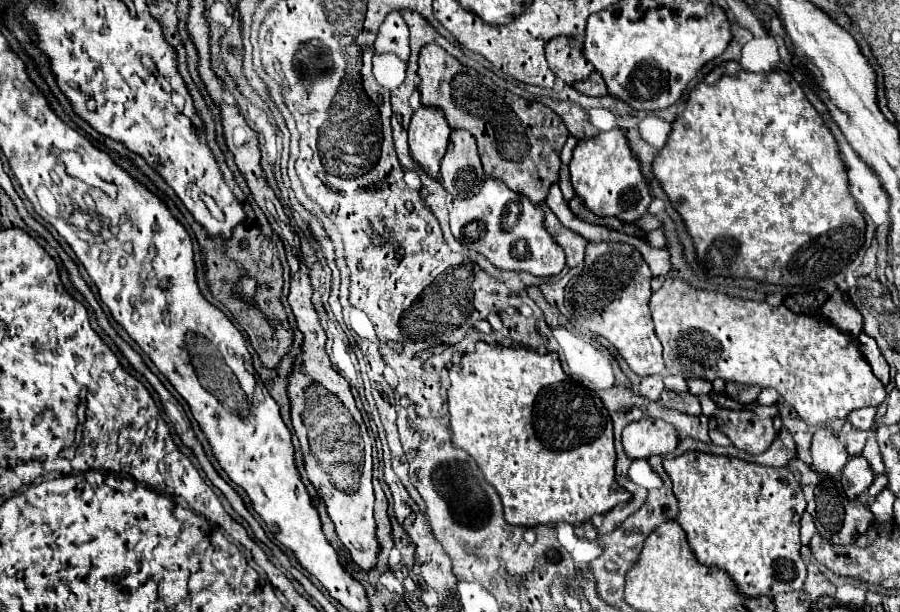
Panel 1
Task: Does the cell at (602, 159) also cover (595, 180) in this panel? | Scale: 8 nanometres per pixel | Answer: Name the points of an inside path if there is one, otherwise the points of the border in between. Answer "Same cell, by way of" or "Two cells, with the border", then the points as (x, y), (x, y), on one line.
Same cell, by way of (593, 178)

